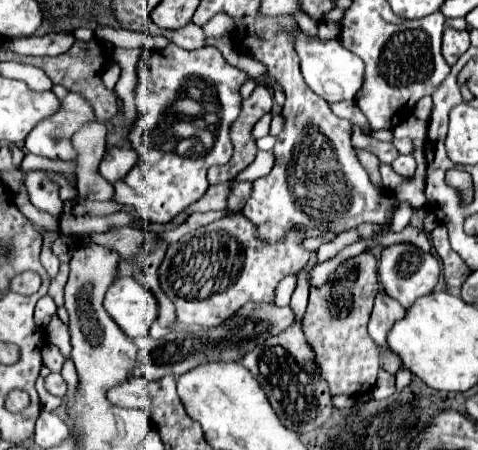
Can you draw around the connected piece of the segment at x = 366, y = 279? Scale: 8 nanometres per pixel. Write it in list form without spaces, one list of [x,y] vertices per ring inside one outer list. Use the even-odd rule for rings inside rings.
[[[362,252],[360,256],[342,262],[342,266],[334,270],[332,284],[310,288],[302,332],[306,336],[306,342],[314,350],[318,372],[328,382],[332,396],[346,394],[358,398],[358,394],[368,394],[376,384],[380,368],[390,374],[396,374],[402,368],[400,358],[392,350],[380,350],[366,332],[374,296],[378,292],[376,268],[378,262],[374,254]]]

